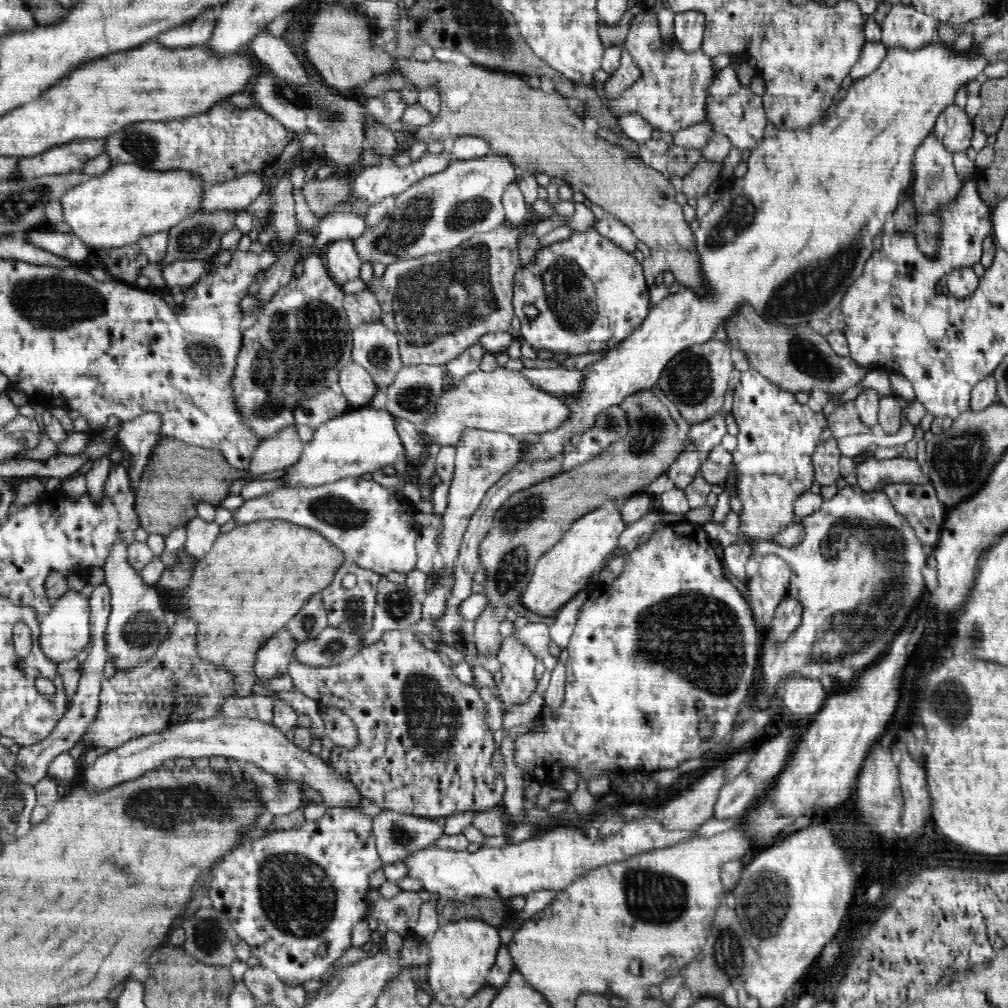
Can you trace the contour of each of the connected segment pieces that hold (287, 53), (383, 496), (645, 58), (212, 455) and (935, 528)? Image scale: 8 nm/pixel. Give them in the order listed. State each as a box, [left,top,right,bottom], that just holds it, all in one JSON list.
[[247,27,308,86],[232,477,420,576],[595,6,717,132],[135,436,248,536],[882,483,946,546]]

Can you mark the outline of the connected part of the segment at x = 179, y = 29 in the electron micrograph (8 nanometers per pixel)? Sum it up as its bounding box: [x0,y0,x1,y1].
[153,9,217,49]

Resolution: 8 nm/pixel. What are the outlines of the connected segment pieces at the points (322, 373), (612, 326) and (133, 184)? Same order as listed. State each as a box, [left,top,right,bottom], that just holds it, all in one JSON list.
[[231,254,353,442],[512,227,650,356],[61,164,205,251]]

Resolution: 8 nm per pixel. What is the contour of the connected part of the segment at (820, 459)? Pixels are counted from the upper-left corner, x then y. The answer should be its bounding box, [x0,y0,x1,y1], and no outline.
[813,436,841,486]

